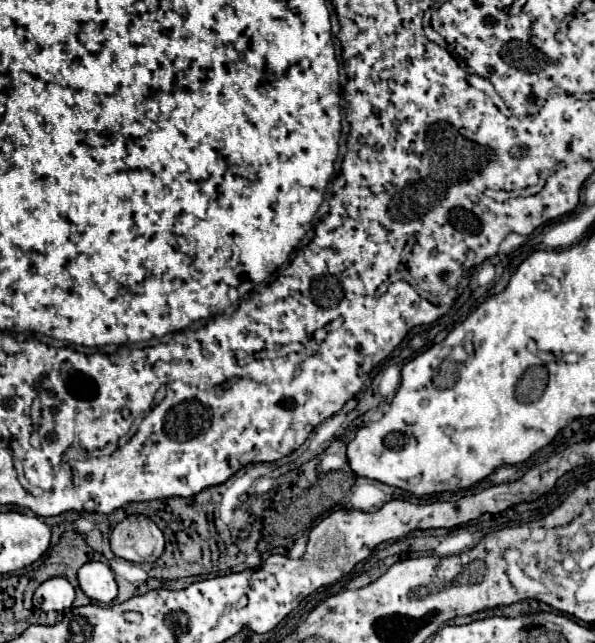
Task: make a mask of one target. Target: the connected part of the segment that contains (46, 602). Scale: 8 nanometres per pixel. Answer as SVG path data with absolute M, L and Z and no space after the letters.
M53 577L41 583L33 595L33 605L45 613L65 611L73 605L75 589L65 577Z

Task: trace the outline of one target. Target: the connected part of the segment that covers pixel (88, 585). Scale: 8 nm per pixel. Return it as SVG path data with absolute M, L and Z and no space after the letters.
M85 563L79 569L77 579L79 579L79 587L89 599L107 605L117 597L115 575L105 563Z

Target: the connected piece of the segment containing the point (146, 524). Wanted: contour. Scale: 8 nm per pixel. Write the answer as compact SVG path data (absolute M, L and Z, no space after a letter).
M129 515L111 533L111 551L135 563L153 563L161 557L163 547L161 529L145 515Z

